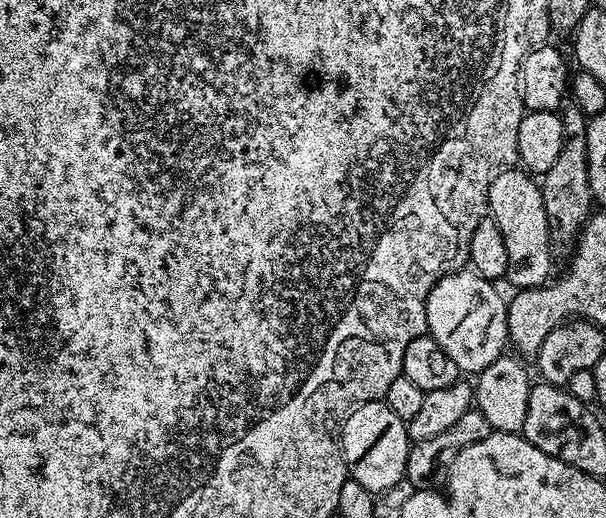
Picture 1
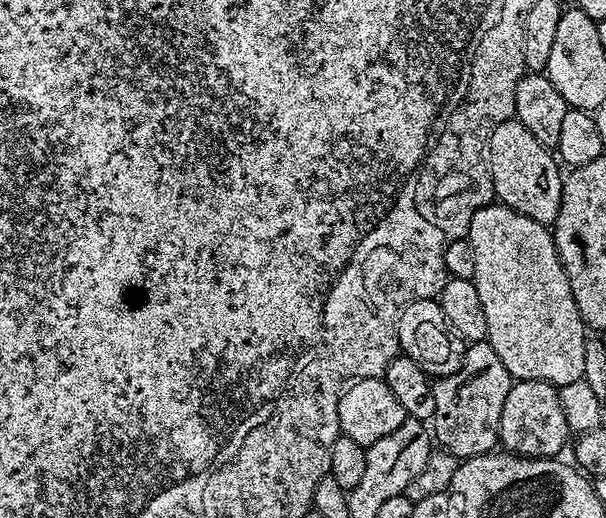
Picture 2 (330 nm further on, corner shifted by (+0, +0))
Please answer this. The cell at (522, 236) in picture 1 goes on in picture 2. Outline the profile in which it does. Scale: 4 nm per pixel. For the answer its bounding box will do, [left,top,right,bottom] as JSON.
[486,118,564,225]

